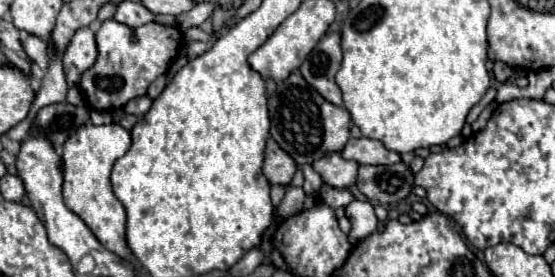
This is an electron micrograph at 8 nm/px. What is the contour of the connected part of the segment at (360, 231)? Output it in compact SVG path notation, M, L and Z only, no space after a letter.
M353 200L351 204L345 206L345 216L351 222L351 232L349 232L349 242L355 244L361 238L369 236L371 232L377 230L377 216L373 206L367 200Z

